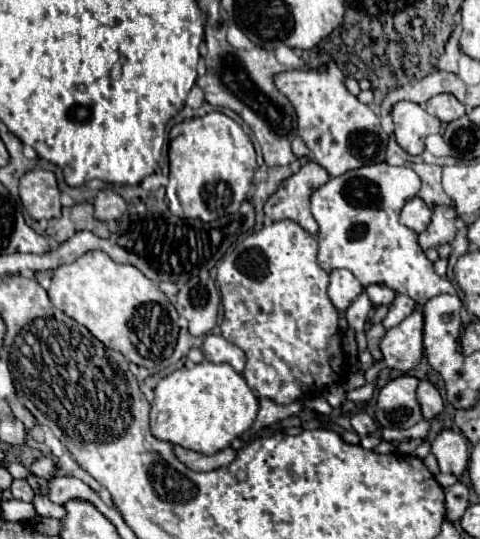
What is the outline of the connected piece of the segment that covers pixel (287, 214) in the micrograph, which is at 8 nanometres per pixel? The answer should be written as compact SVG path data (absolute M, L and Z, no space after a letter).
M308 161L298 173L284 179L276 193L264 205L266 217L272 221L292 219L310 235L318 233L318 223L310 213L310 195L328 181L328 171L316 161Z

